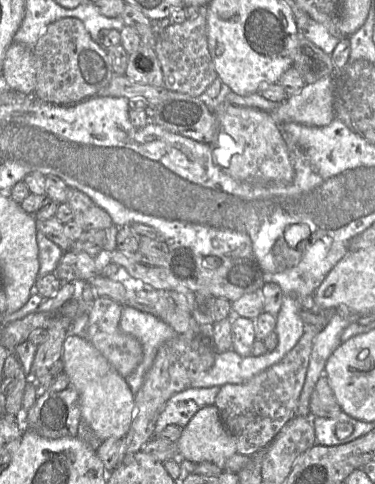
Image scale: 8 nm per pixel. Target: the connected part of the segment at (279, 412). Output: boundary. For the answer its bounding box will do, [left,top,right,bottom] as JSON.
[215,308,338,456]

